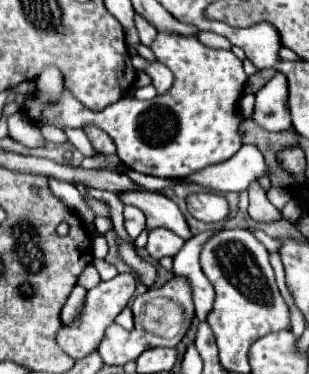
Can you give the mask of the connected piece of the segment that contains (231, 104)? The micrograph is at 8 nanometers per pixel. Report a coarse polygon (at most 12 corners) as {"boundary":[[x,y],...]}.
{"boundary":[[157,34],[167,94],[101,112],[33,92],[32,122],[99,126],[127,168],[185,178],[241,148],[231,50]]}

